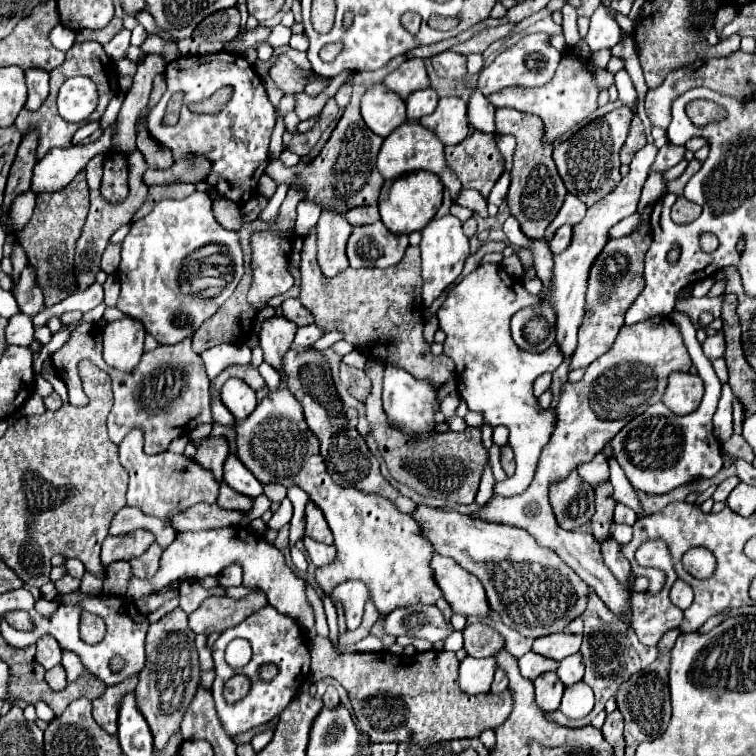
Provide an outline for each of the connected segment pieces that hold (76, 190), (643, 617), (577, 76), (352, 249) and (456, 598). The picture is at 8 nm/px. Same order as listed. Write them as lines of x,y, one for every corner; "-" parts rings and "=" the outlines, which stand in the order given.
80,171
64,189
54,193
38,193
36,209
30,223
18,233
18,241
28,257
28,265
36,271
36,283
44,293
44,305
52,307
70,297
78,283
74,277
74,249
88,215
86,173
=
670,555
670,567
666,567
666,585
658,595
632,591
632,583
634,583
634,575
632,575
630,597
632,597
632,609
634,609
634,631
640,643
658,645
658,641
666,631
680,627
684,613
668,599
670,587
676,579
678,577
674,571
672,555
=
568,47
562,55
560,67
556,71
556,77
548,87
540,87
538,91
524,91
520,87
512,87
508,91
500,91
500,95
494,95
488,99
490,103
498,103
502,107
512,107
522,113
538,115
544,123
544,143
556,143
562,141
568,131
584,123
596,109
598,109
598,85
590,73
590,65
574,51
574,47
=
382,221
372,225
354,227
348,243
346,255
350,267
392,267
396,265
408,247
408,235
394,235
390,233
=
434,555
430,559
430,569
454,613
488,617
490,607
484,599
484,587
480,587
480,581
472,573
458,567
454,559
442,555

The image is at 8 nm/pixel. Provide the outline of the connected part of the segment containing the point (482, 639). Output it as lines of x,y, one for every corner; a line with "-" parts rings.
480,621
466,625
462,633
464,633
464,651
476,659
494,657
506,647
504,637
496,629

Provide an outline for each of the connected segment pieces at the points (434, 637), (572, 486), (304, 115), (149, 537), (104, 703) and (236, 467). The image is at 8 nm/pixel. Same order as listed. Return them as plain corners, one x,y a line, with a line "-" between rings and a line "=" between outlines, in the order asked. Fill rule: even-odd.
412,605
404,609
394,609
384,619
386,633
400,637
420,637
426,641
444,641
454,629
442,617
442,611
436,605
=
572,471
566,479
550,485
550,505
560,527
574,531
594,515
594,489
=
344,71
342,75
334,77
334,81
330,83
330,87
326,87
326,89
324,89
320,95
316,95
316,97
310,97
310,95
306,95
306,93
296,95
296,113
298,113
300,121
306,121
306,119
316,117
316,115
322,111
322,107
326,105
326,101
336,95
338,85
346,79
346,75
350,75
350,73
=
134,531
120,537
108,535
102,545
100,561
102,565
110,565
120,559
130,561
134,557
140,557
152,543
154,543
154,535
150,531
=
136,677
136,679
126,679
126,683
108,687
100,699
92,701
94,721
96,721
106,733
116,735
116,731
118,731
118,709
120,709
120,701
122,701
122,697
124,697
126,693
134,691
136,683
138,683
138,677
=
228,455
224,463
224,481
246,497
258,497
264,493
262,483
240,463
240,459
236,459
236,455

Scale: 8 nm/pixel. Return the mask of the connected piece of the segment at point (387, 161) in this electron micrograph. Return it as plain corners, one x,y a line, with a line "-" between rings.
410,121
400,125
398,129
394,129
382,143
380,155
378,155
378,171
382,173
384,179
396,179
402,177
406,173
414,173
414,171
430,171
436,173
442,181
442,185
450,191
452,197
458,195
460,191
460,181
456,179
456,175
448,169
448,163
444,159
444,145
440,139
436,139
436,133
430,129
424,129
418,121

